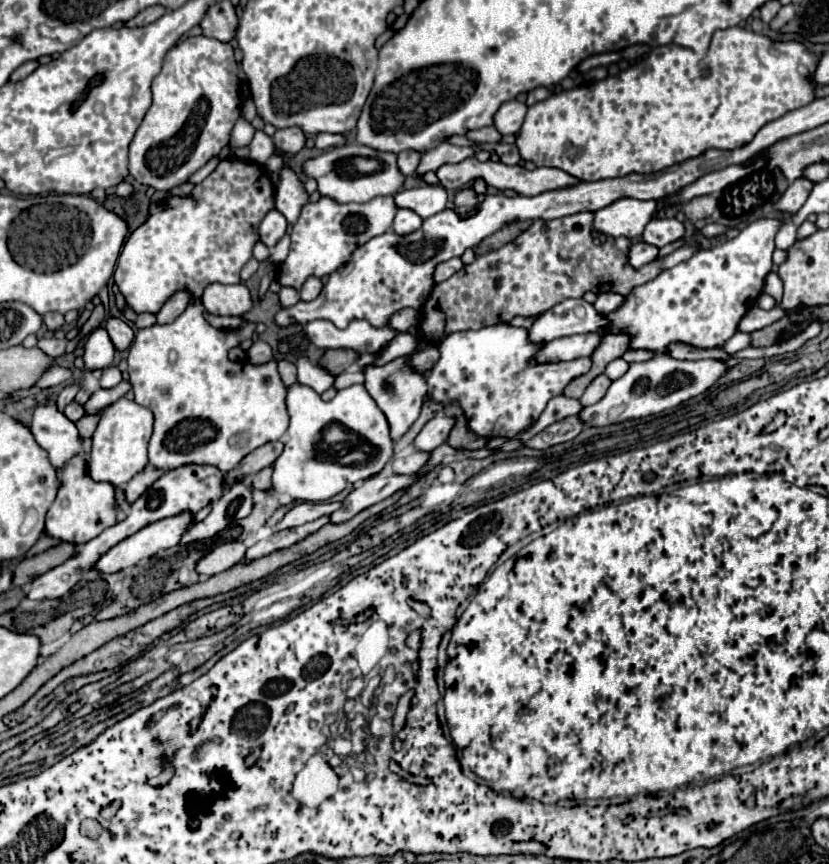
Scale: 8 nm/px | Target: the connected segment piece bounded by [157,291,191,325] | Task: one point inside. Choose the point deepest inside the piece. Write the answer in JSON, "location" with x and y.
{"location":[176,305]}

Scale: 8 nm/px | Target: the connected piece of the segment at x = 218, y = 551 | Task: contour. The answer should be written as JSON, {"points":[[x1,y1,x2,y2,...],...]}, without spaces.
{"points":[[231,541,225,545,215,547,209,555,205,555,199,563,197,563,197,573,201,577,211,577,217,573,223,573,227,569,231,569,233,565,241,563,245,557,245,545,241,541]]}

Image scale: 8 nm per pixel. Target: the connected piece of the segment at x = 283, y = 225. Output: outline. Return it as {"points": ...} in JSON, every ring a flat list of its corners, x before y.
{"points":[[273,209,261,221,261,227,259,227,261,241,271,249,285,235,285,229,287,229,287,219,277,209]]}

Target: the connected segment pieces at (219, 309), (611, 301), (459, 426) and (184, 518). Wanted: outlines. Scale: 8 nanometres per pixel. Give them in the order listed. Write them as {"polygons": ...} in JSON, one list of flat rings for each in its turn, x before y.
{"polygons":[[[213,283,205,289,201,301,209,313,229,315,229,317,243,317,253,307,251,293,243,283,237,285]],[[601,293,595,301,595,309,601,313,609,313,609,311,615,311,623,301,625,301,625,297,621,297,617,293]],[[465,417,461,419,455,419,455,425,449,433,449,441,447,441,451,447,455,449,481,449,487,439,477,439,467,427,465,427]],[[189,511,151,523,141,531,137,531,135,535,131,535,129,539,123,539,115,547,111,547,97,561,95,569,99,569,101,573,117,573,125,567,139,563,145,557,153,557,161,549,175,547,191,523,193,523,193,513]]]}

